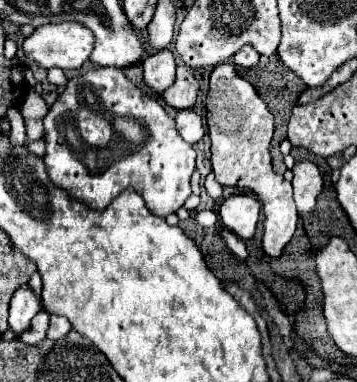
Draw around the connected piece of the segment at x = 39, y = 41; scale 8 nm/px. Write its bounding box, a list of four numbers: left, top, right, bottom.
[23,22,95,68]

